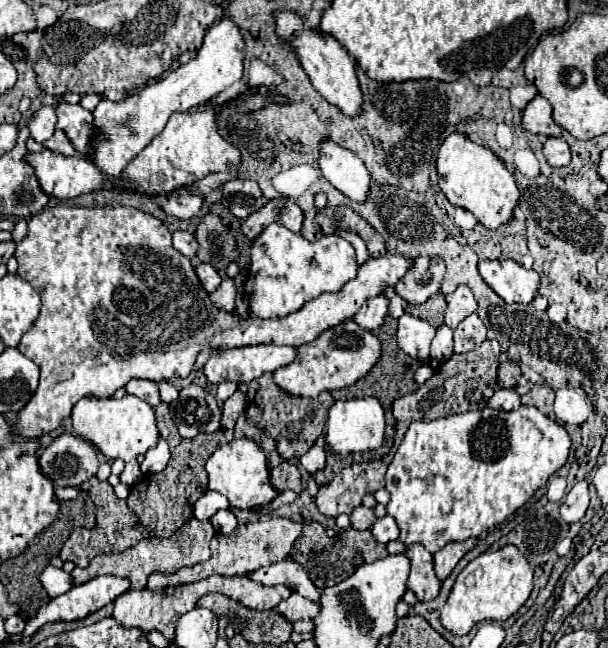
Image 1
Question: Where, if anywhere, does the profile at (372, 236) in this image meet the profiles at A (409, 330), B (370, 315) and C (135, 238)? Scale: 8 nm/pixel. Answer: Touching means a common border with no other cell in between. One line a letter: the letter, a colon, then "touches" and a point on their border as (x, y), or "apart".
A: apart
B: apart
C: touches (378, 256)

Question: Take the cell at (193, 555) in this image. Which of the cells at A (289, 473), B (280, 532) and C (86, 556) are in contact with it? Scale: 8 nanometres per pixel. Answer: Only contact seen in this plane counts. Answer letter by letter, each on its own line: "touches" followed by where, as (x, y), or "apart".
A: apart
B: touches (184, 566)
C: touches (112, 552)

